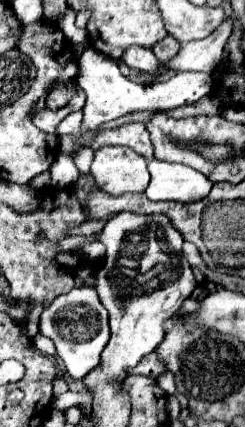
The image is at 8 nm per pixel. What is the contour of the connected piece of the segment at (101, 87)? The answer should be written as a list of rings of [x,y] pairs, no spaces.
[[[88,47],[80,61],[78,61],[78,75],[76,75],[78,85],[82,87],[82,91],[86,93],[86,105],[82,109],[84,119],[82,119],[82,127],[78,133],[72,135],[74,143],[82,143],[82,137],[88,131],[96,131],[102,123],[118,119],[126,113],[134,113],[134,111],[168,111],[168,109],[176,109],[180,105],[192,105],[198,99],[202,99],[204,95],[208,95],[214,87],[214,73],[176,73],[170,81],[166,83],[156,83],[156,85],[140,85],[134,83],[126,77],[122,77],[118,63],[110,57],[106,57],[104,53]]]

